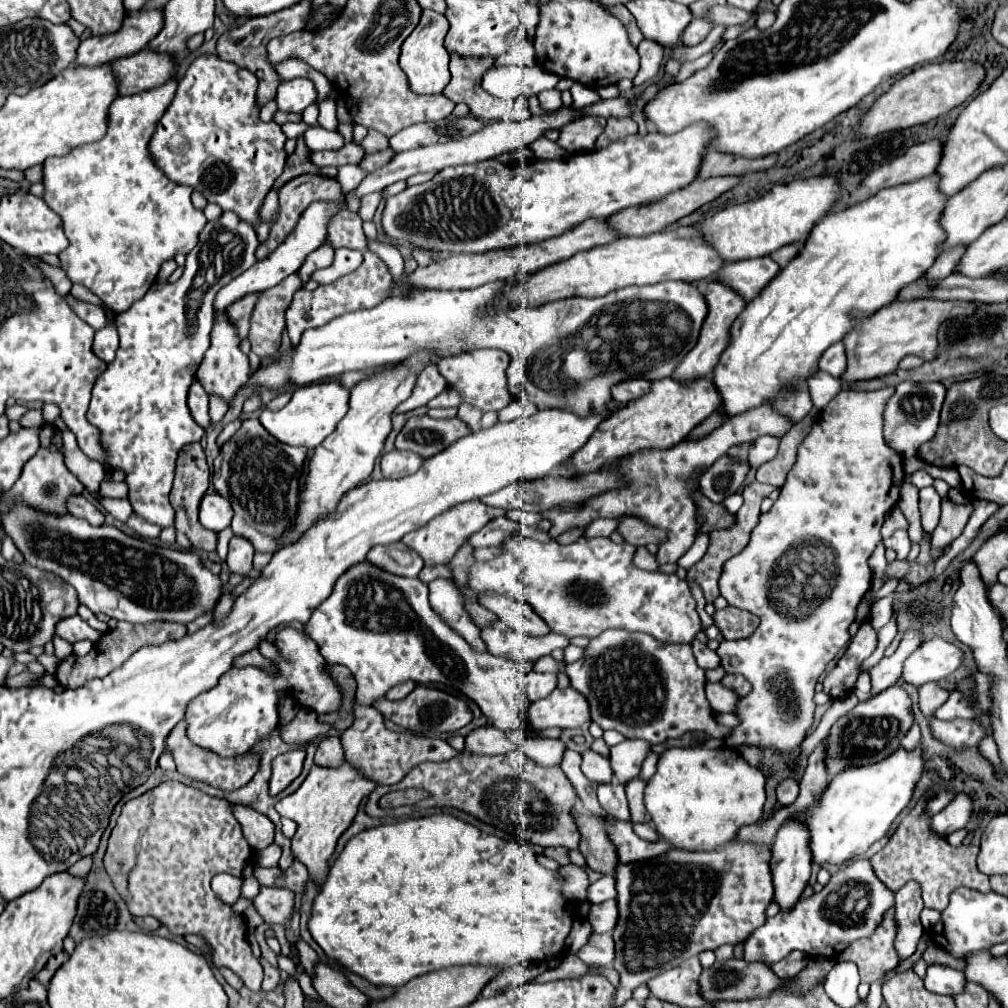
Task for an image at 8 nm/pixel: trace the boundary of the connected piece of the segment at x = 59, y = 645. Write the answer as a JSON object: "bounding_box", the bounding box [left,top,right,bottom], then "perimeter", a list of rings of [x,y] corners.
{"bounding_box":[53,637,73,659],"perimeter":[[[53,637],[53,645],[55,645],[55,655],[59,659],[65,659],[65,657],[69,657],[73,653],[73,645],[69,645],[67,641],[61,641],[59,637]]]}

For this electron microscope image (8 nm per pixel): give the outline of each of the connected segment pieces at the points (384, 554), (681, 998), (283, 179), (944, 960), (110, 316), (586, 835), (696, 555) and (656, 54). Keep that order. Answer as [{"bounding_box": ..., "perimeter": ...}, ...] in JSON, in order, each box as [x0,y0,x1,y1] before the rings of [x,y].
[{"bounding_box":[367,541,423,577],"perimeter":[[[401,541],[371,547],[367,559],[373,561],[373,565],[381,565],[381,569],[389,573],[403,577],[417,577],[423,569],[421,557],[417,557],[417,553],[413,553],[407,545],[401,545]]]},{"bounding_box":[649,957,705,1007],"perimeter":[[[697,957],[681,963],[673,971],[665,971],[649,981],[651,995],[661,1001],[675,1003],[679,1007],[703,1007],[705,1001],[699,995],[699,975],[703,967]]]},{"bounding_box":[273,137,317,189],"perimeter":[[[303,137],[297,139],[297,149],[287,157],[287,163],[285,163],[285,169],[281,173],[281,177],[273,183],[273,189],[285,185],[287,181],[295,179],[297,175],[305,175],[305,173],[317,173],[315,165],[309,161],[309,149],[305,147],[303,143]]]},{"bounding_box":[923,945,965,970],"perimeter":[[[927,945],[927,949],[923,951],[923,959],[927,965],[931,963],[941,963],[941,965],[949,966],[958,970],[963,970],[965,968],[965,960],[956,959],[953,955],[949,955],[945,949],[937,947],[937,945]]]},{"bounding_box":[95,308,119,363],"perimeter":[[[106,308],[106,315],[107,325],[95,333],[95,355],[103,359],[105,363],[111,363],[119,349],[119,335],[117,335],[117,327],[114,323],[114,313]]]},{"bounding_box":[577,813,619,875],"perimeter":[[[577,813],[577,825],[581,829],[581,845],[579,851],[587,861],[587,867],[601,873],[601,875],[613,875],[617,865],[619,865],[619,857],[617,857],[617,849],[611,843],[605,823],[601,823],[599,819],[585,815],[585,813]]]},{"bounding_box":[679,535,709,569],"perimeter":[[[697,535],[693,547],[679,559],[679,567],[689,569],[693,563],[697,563],[697,561],[705,555],[705,551],[707,551],[707,543],[709,543],[709,535]]]},{"bounding_box":[633,39,663,85],"perimeter":[[[643,39],[637,47],[639,55],[641,55],[641,69],[635,75],[633,83],[635,85],[643,85],[651,79],[655,79],[659,75],[661,69],[661,61],[663,61],[663,47],[657,41],[651,39]]]}]

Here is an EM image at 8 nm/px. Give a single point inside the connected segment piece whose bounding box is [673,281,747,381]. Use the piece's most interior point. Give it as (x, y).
(725, 304)

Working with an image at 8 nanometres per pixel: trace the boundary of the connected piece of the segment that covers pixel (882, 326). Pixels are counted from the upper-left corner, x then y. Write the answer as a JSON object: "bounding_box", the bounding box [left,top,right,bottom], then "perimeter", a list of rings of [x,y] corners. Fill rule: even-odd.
{"bounding_box":[841,299,977,387],"perimeter":[[[917,299],[917,301],[893,301],[885,305],[885,309],[879,309],[877,313],[873,313],[873,317],[853,325],[853,329],[843,337],[849,365],[845,377],[841,377],[841,385],[847,387],[855,381],[889,375],[897,369],[899,361],[907,355],[917,355],[923,361],[937,359],[939,325],[959,315],[973,315],[975,311],[977,305],[969,301]]]}

